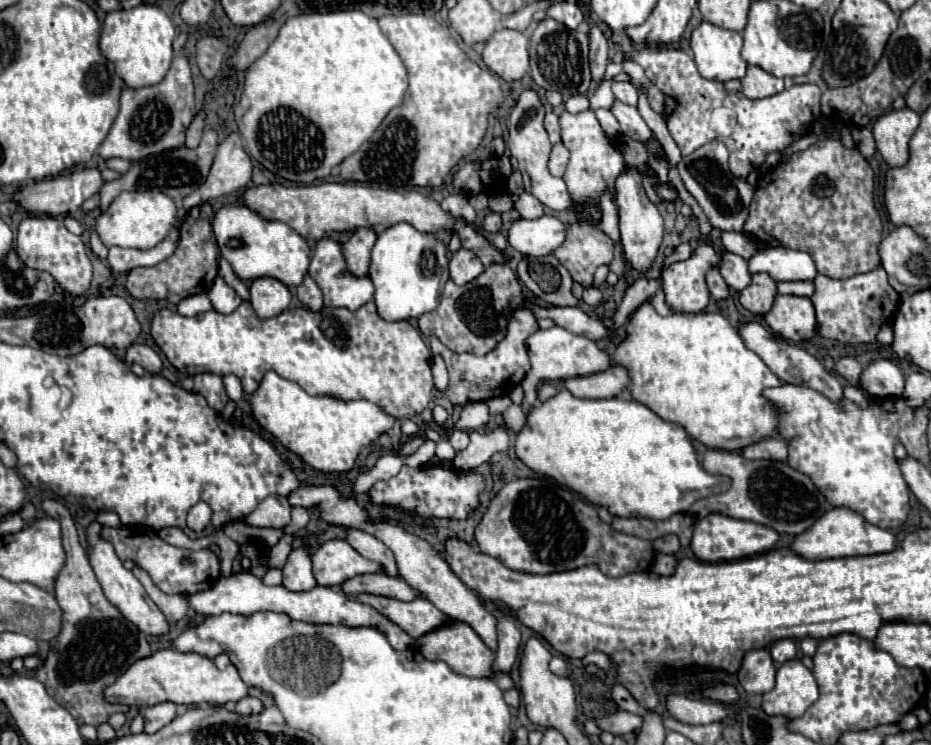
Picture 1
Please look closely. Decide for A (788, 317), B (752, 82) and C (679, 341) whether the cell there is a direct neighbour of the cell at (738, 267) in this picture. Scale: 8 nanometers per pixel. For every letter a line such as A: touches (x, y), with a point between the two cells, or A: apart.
A: apart
B: apart
C: apart

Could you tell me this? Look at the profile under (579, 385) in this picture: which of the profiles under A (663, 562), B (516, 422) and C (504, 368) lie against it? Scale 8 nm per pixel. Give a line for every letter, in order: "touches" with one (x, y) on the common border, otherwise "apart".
A: apart
B: apart
C: apart

